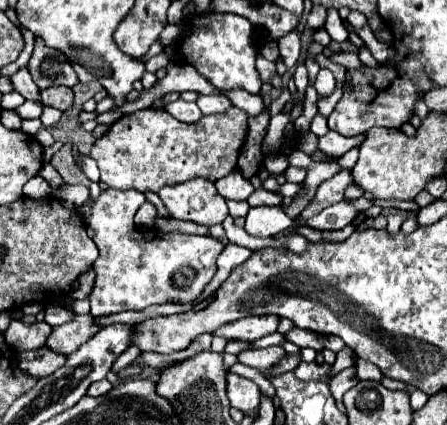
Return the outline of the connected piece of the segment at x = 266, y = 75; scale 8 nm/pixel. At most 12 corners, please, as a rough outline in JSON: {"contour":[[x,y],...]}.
{"contour":[[257,55],[257,71],[269,83],[275,63]]}

